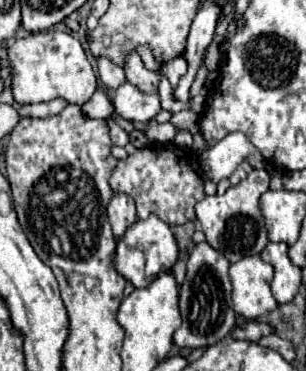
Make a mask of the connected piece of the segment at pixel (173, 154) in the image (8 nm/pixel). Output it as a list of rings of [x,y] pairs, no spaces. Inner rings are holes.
[[[149,146],[119,160],[109,184],[113,192],[125,192],[135,200],[137,218],[145,220],[149,214],[157,214],[167,224],[185,224],[187,220],[195,220],[195,204],[205,196],[197,154],[177,146]]]

